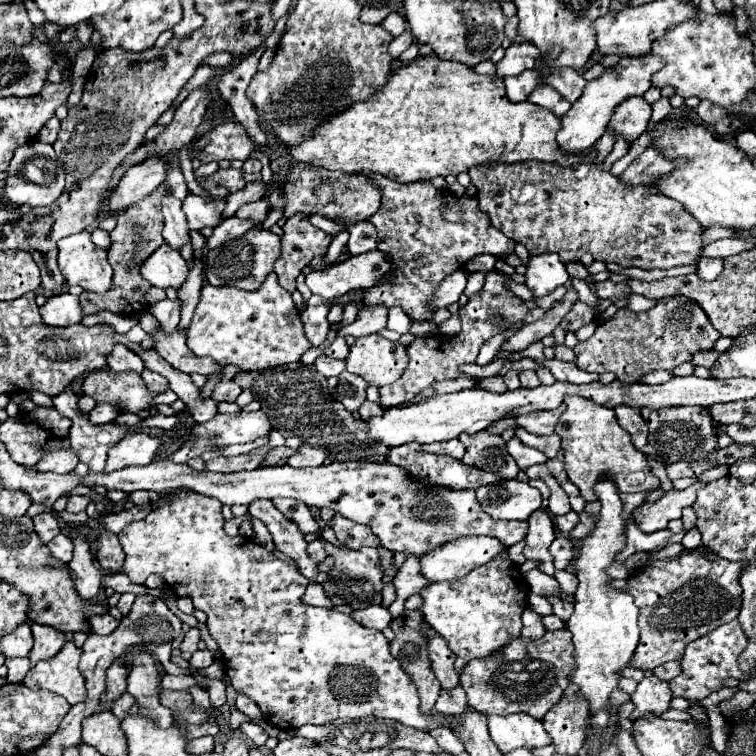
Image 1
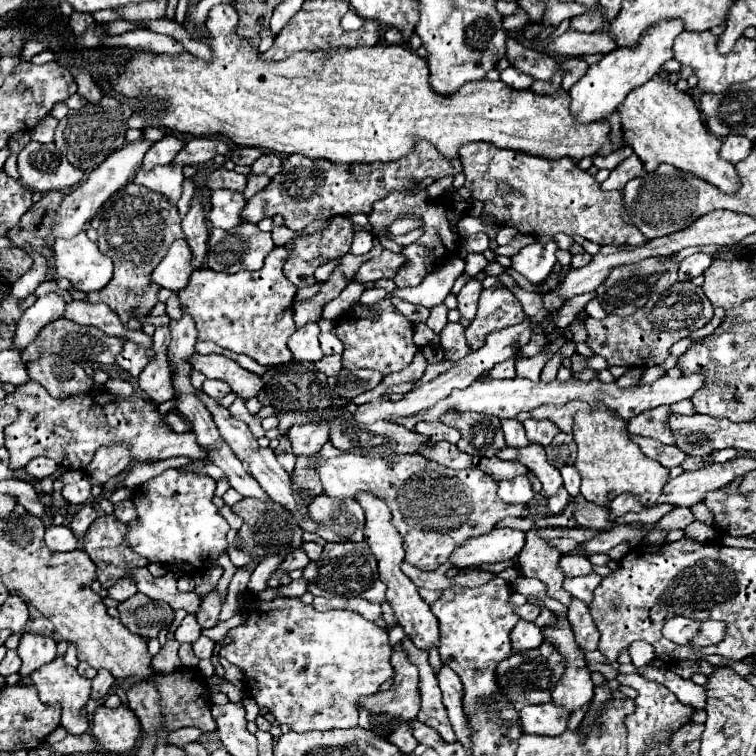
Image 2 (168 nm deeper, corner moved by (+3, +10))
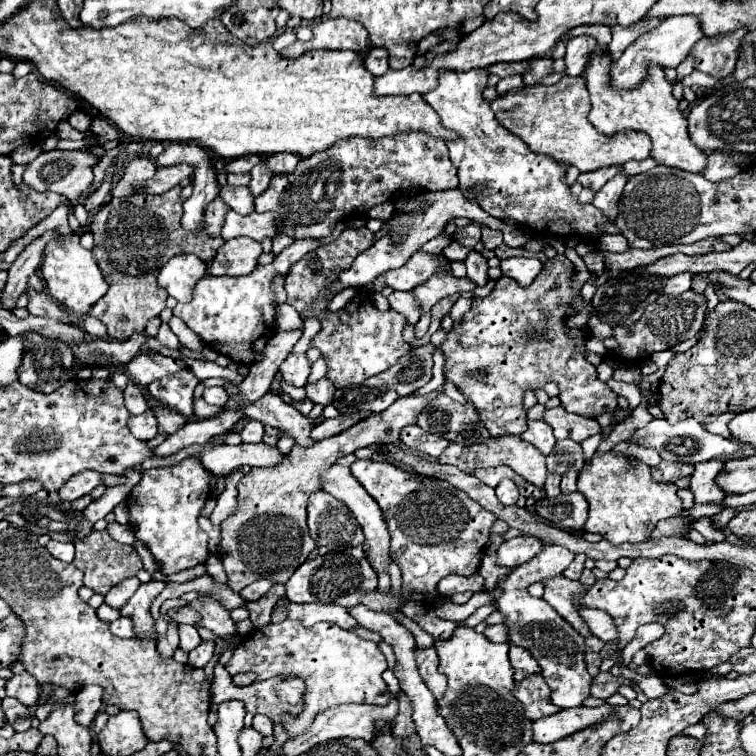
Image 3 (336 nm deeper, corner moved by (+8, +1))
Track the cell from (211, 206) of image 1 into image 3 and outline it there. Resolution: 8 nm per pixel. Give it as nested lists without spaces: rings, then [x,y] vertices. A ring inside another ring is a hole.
[[[228,211],[224,227],[222,227],[222,237],[224,239],[234,239],[234,237],[252,237],[256,241],[262,239],[274,239],[280,235],[280,217],[276,213],[252,213],[252,215],[238,215],[236,211]]]

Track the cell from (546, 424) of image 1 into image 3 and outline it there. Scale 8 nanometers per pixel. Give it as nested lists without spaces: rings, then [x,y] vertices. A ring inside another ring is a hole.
[[[564,407],[548,409],[544,415],[544,421],[554,429],[556,439],[574,439],[578,443],[602,431],[596,419],[568,413]]]

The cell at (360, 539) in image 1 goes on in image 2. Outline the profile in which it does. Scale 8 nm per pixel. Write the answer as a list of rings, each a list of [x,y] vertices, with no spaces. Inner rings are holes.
[[[325,494],[315,496],[315,500],[309,504],[309,514],[319,522],[321,530],[317,534],[325,542],[363,542],[363,530],[365,530],[365,510],[361,504],[353,498],[347,498],[345,502],[337,502],[335,498],[329,498]]]

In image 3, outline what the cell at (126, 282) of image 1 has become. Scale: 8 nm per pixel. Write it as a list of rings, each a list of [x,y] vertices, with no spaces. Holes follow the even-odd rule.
[[[174,187],[164,195],[130,195],[124,199],[110,199],[100,211],[94,213],[90,231],[94,235],[94,257],[102,271],[102,277],[110,285],[108,293],[92,307],[90,315],[102,321],[108,327],[108,335],[116,341],[130,339],[134,333],[144,331],[146,323],[152,317],[158,317],[160,311],[166,307],[168,293],[164,287],[158,285],[158,273],[172,259],[180,253],[194,253],[202,257],[204,263],[212,263],[216,251],[224,245],[220,235],[224,217],[228,213],[228,205],[216,197],[208,209],[204,211],[204,231],[186,231],[180,223],[182,219],[182,187]]]

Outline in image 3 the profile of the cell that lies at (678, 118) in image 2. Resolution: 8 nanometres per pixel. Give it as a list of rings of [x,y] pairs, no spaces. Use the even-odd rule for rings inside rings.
[[[606,49],[592,53],[590,63],[586,65],[584,79],[590,91],[590,103],[592,103],[592,109],[588,115],[590,123],[604,135],[612,135],[622,129],[644,131],[652,139],[652,159],[668,167],[700,173],[706,167],[706,155],[692,143],[688,135],[688,121],[678,111],[678,101],[672,95],[672,83],[666,81],[664,77],[664,69],[656,63],[650,63],[646,79],[636,89],[616,91],[610,87],[610,65],[612,65],[612,57]]]

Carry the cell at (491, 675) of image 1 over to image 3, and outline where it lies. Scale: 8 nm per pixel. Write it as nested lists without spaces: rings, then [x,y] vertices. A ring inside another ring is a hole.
[[[532,675],[532,679],[524,679],[524,683],[518,683],[514,689],[514,695],[516,699],[520,699],[528,719],[532,721],[538,721],[542,717],[548,717],[560,711],[560,707],[556,707],[550,701],[550,689],[544,683],[542,675]]]

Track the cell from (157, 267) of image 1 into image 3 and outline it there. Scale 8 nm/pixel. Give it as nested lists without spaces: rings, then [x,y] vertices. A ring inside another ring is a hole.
[[[176,255],[162,267],[160,285],[178,303],[188,303],[192,299],[192,289],[206,273],[208,265],[196,255]]]

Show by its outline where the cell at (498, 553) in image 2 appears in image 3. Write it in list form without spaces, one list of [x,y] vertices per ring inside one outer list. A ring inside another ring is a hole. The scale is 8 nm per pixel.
[[[520,535],[514,537],[506,543],[502,543],[498,547],[498,565],[506,565],[506,567],[518,567],[526,561],[530,561],[532,557],[536,557],[540,551],[544,551],[546,541],[534,537],[534,535]]]

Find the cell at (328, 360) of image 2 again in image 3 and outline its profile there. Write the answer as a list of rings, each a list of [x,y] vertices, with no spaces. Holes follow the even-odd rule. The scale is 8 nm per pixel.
[[[322,377],[320,383],[314,383],[314,385],[306,385],[306,393],[308,393],[308,399],[314,403],[314,405],[320,405],[320,407],[326,407],[334,401],[334,383],[330,383],[330,379]]]

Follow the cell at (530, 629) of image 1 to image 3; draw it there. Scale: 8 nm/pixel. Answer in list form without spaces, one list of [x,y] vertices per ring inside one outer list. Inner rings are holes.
[[[510,647],[510,663],[514,667],[514,681],[520,683],[530,675],[540,675],[538,663],[522,647]]]

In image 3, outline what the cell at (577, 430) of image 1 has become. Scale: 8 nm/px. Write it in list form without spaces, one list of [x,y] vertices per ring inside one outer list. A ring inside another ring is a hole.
[[[596,453],[586,463],[578,477],[578,491],[590,505],[584,531],[598,533],[612,545],[648,541],[660,519],[676,517],[682,513],[682,501],[674,483],[658,483],[650,475],[650,467],[636,463],[624,455]]]

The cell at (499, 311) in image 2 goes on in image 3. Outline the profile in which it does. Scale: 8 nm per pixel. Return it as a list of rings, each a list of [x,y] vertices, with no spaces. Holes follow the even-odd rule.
[[[556,255],[544,263],[542,273],[530,287],[520,287],[516,281],[502,275],[490,295],[472,301],[472,309],[464,315],[462,323],[454,327],[440,345],[440,351],[446,359],[444,377],[452,381],[466,401],[476,407],[480,421],[492,437],[520,435],[528,421],[522,405],[524,393],[542,389],[548,381],[558,383],[561,405],[569,413],[598,417],[618,409],[618,395],[598,379],[596,367],[586,359],[586,341],[590,339],[588,321],[594,309],[582,299],[580,293],[572,289],[574,273],[574,265],[564,255]]]

